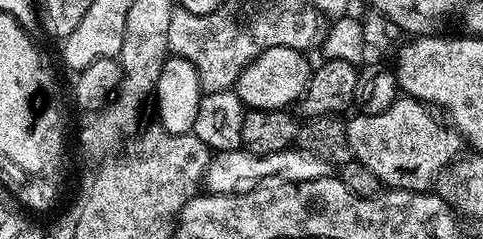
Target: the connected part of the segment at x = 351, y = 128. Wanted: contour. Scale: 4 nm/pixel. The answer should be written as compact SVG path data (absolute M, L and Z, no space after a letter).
M405 94L399 95L398 100L384 110L384 114L354 114L346 120L346 133L354 159L368 166L368 170L372 170L372 174L376 174L387 189L431 191L443 173L459 159L458 151L464 147L462 133L445 119L437 120L433 114L431 105Z

